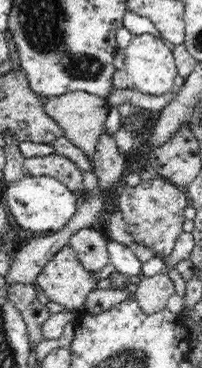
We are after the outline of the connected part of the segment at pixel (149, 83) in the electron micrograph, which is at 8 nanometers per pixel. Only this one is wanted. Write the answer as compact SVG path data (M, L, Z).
M149 34L136 35L126 47L125 71L135 89L154 96L171 92L178 76L173 51Z

